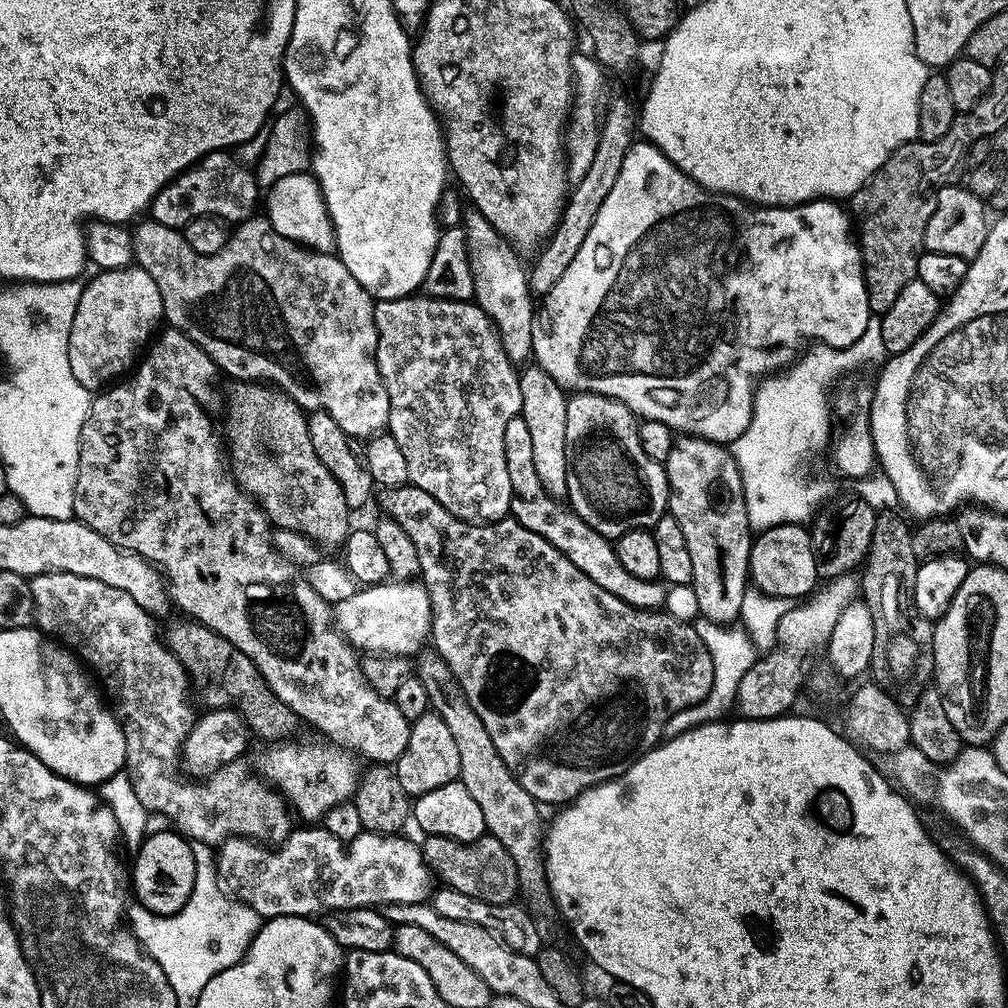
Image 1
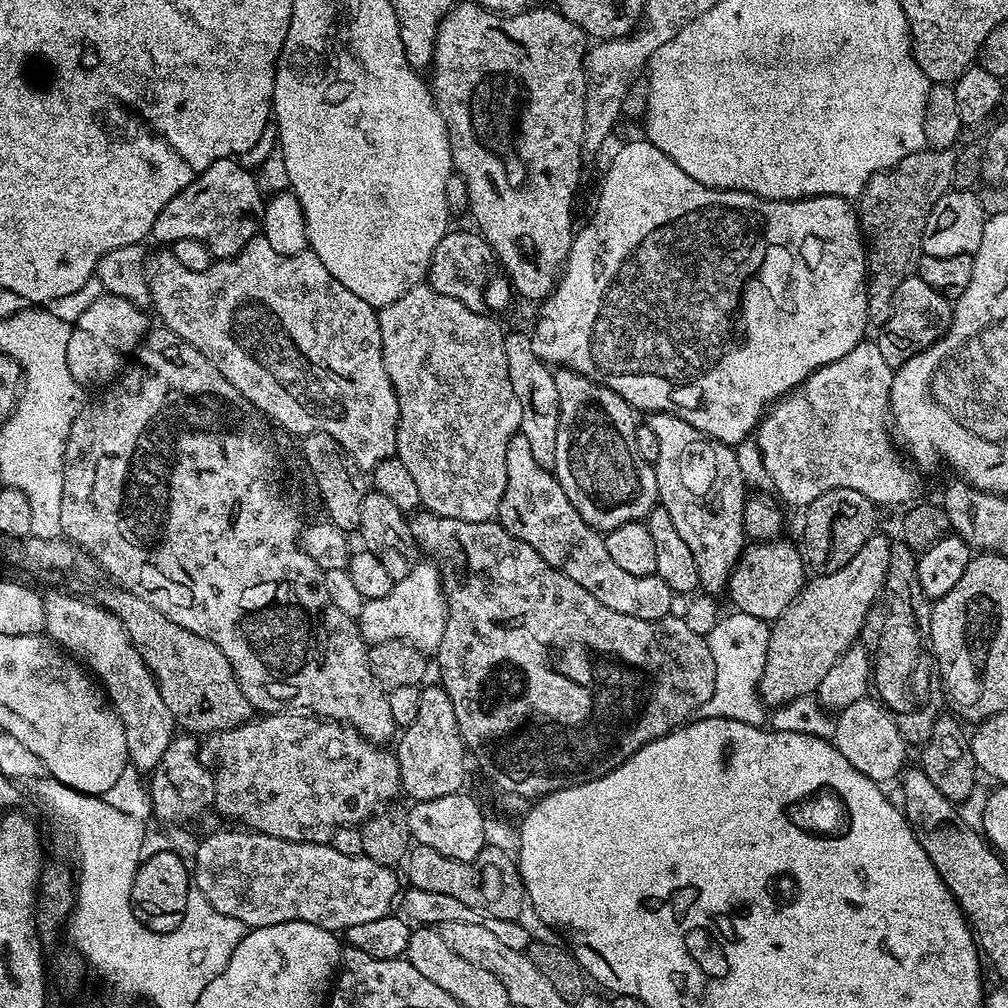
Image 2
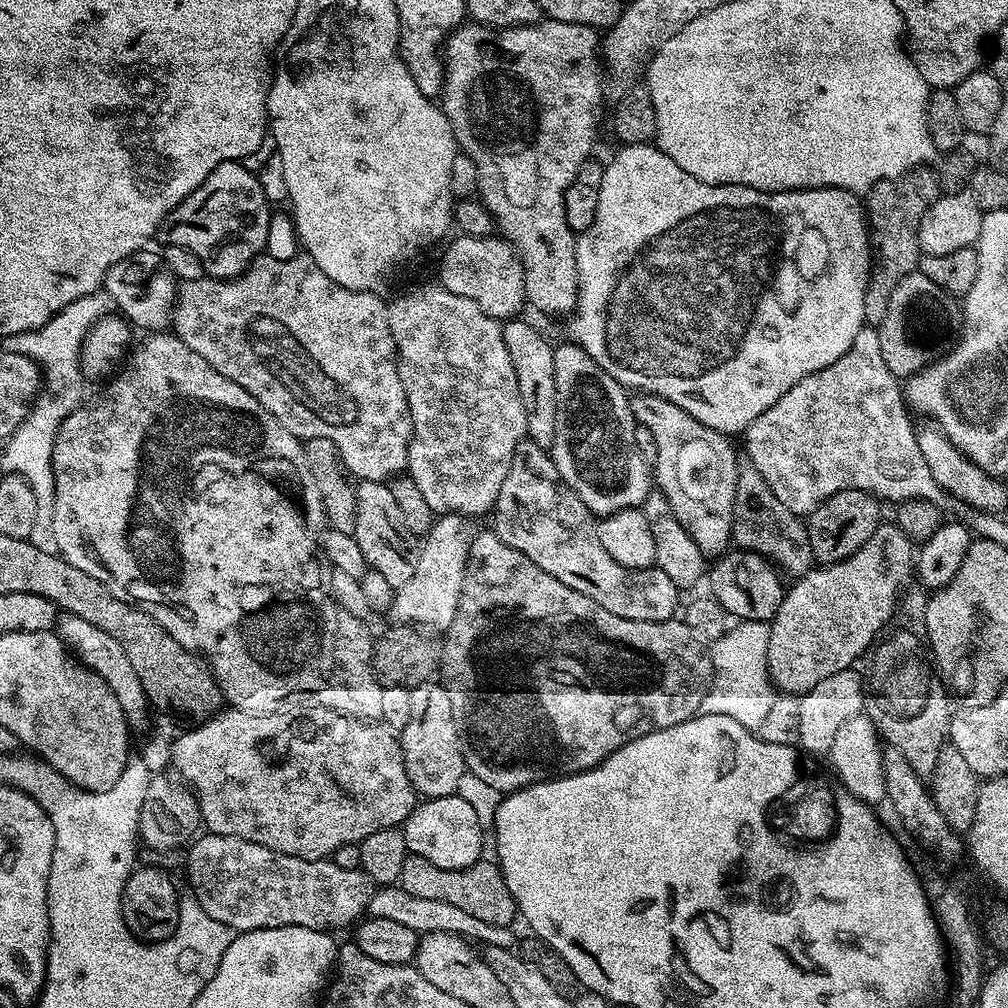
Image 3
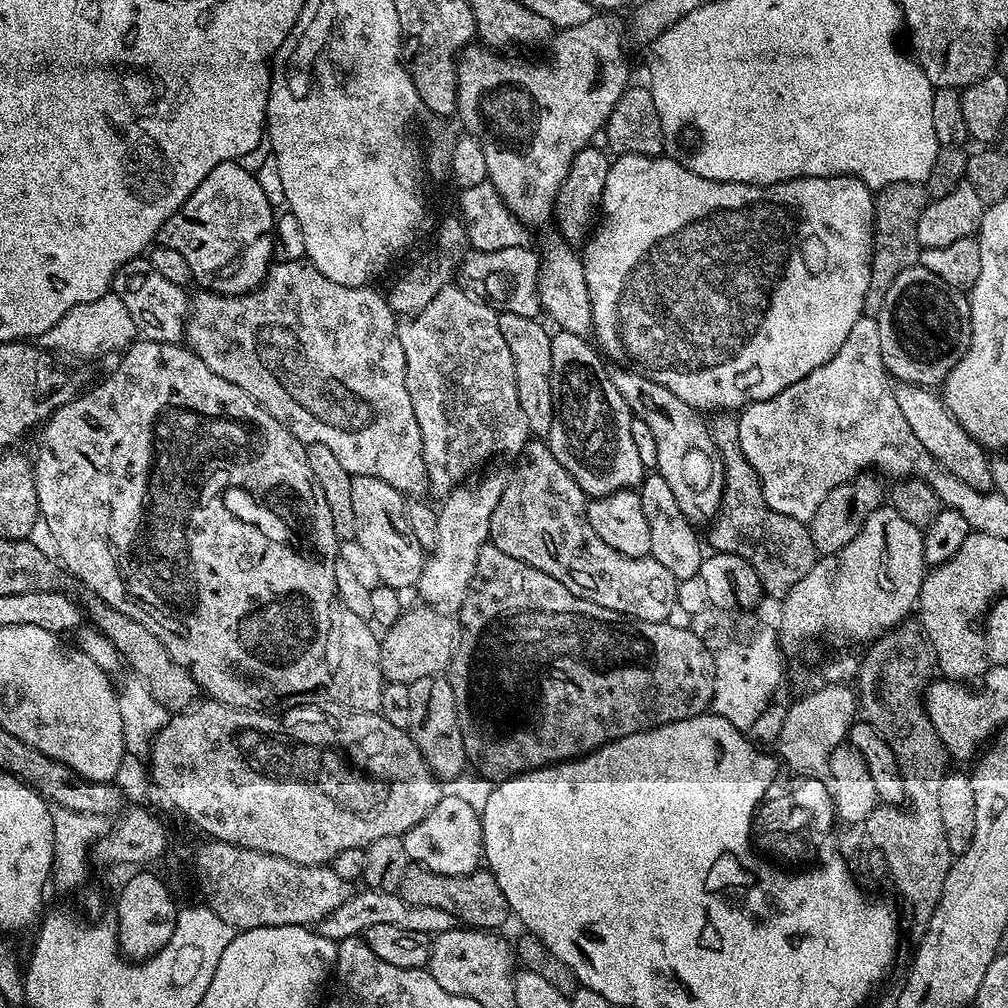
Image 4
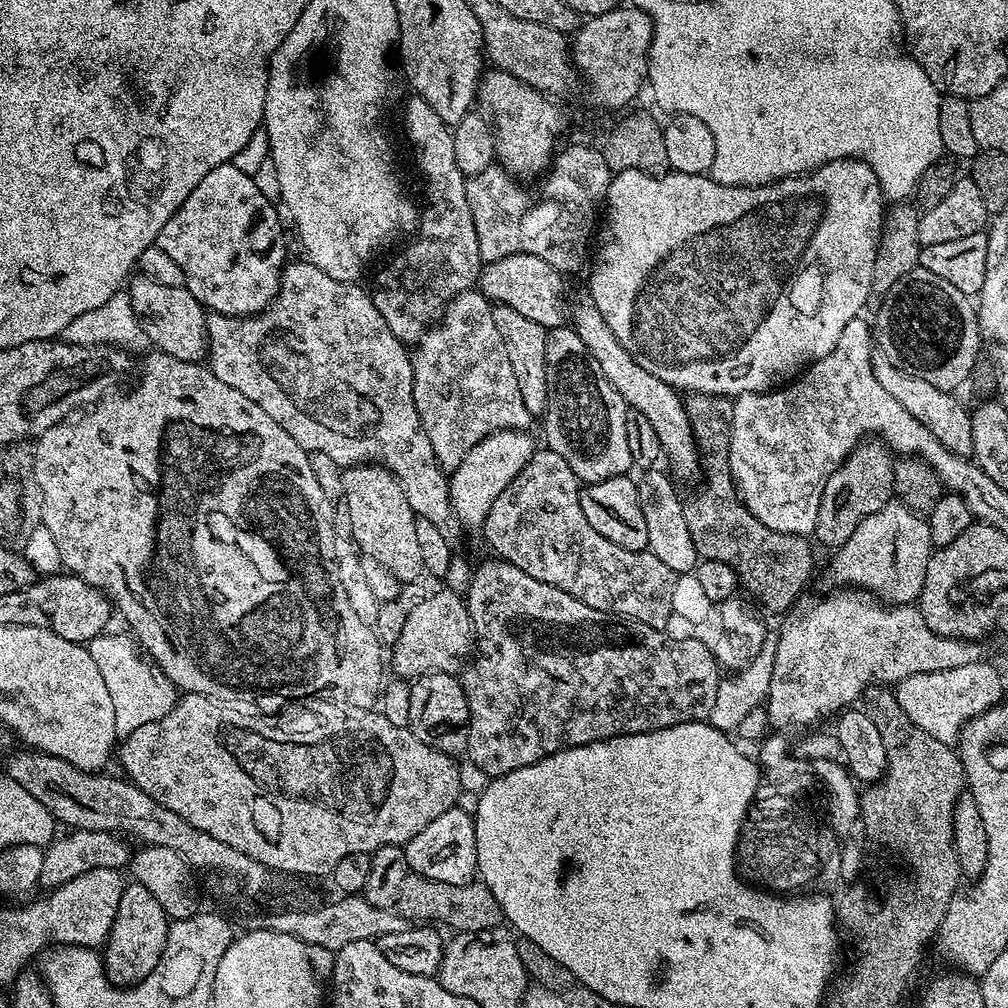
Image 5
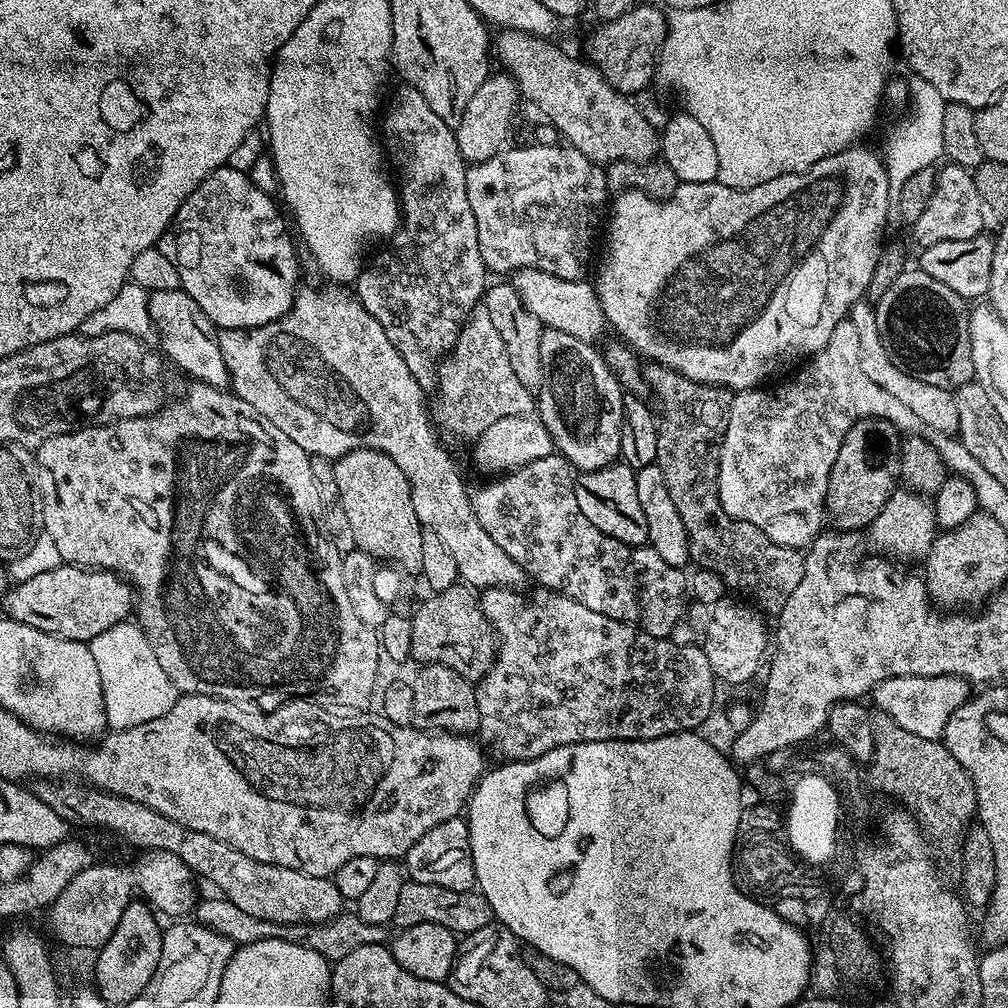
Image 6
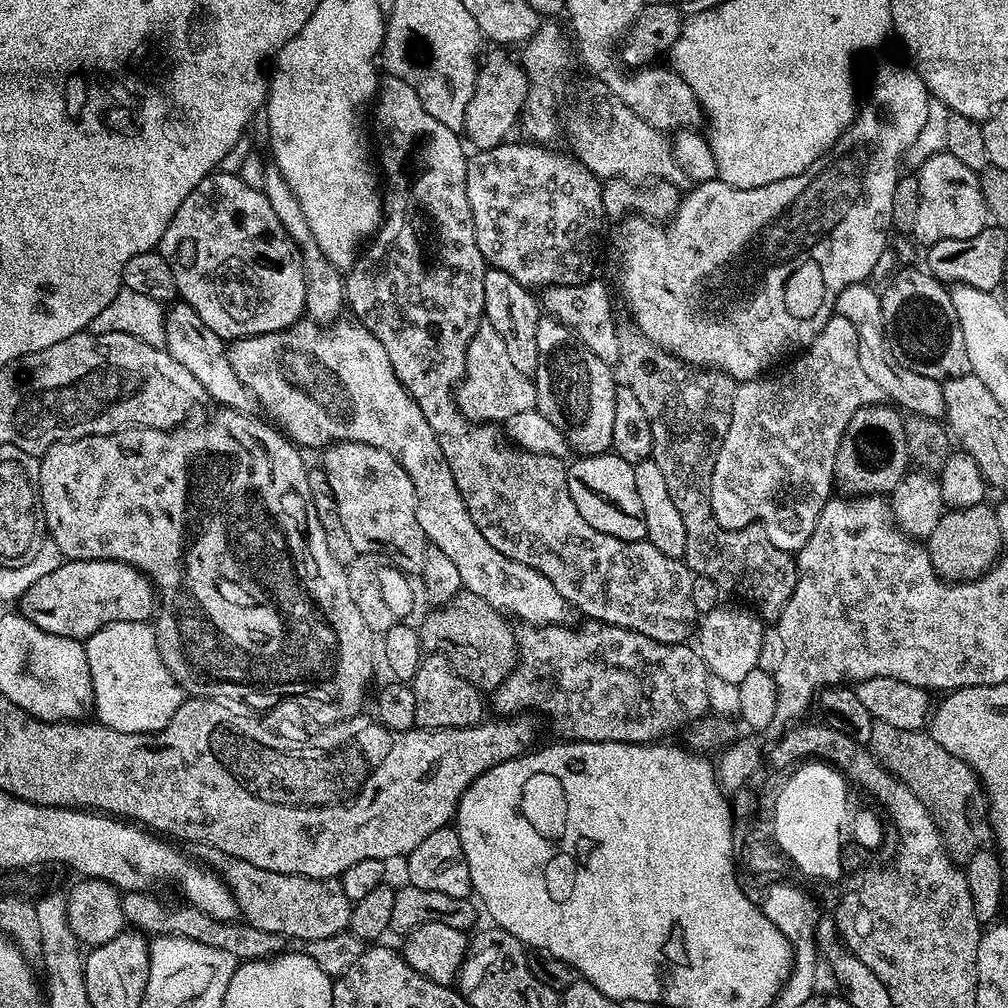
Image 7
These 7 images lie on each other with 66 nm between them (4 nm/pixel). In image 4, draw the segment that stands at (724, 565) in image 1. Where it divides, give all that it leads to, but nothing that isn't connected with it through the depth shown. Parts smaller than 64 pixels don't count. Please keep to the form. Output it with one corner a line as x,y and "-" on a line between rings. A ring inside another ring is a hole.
624,366
615,370
617,372
613,371
611,378
618,394
622,394
622,402
626,402
635,419
646,422
646,427
654,434
654,442
658,442
655,471
666,478
682,514
694,526
707,525
715,520
724,493
724,463
718,446
714,446
714,438
705,417
697,409
682,402
678,394
666,390
666,386
646,378
641,372

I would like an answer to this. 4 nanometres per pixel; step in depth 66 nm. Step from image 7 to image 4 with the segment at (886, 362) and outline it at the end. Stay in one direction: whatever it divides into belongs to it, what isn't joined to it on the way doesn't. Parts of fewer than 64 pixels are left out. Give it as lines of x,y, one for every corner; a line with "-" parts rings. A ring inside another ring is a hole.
919,384
895,385
898,398
898,410
910,422
910,430
914,430
914,438
934,454
934,458
954,478
962,478
970,486
974,486
979,492
987,492
992,488
992,465
989,453
976,441
958,421
952,417
950,410
944,404
939,395
936,396
931,387

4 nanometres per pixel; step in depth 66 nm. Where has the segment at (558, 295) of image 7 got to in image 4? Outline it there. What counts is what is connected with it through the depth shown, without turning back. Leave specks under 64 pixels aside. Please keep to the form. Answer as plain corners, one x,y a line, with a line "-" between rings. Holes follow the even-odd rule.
510,246
493,252
469,251
460,262
458,280
464,291
471,292
477,300
491,304
497,313
509,312
533,318
541,315
538,278
541,257
531,252
531,247

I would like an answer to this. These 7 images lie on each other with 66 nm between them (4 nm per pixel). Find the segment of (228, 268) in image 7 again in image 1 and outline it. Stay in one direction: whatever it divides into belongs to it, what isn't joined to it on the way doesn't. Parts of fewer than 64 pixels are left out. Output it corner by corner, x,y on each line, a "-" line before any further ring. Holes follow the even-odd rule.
227,151
212,152
170,181
152,199
150,216
162,226
177,230
183,230
188,223
200,217
215,217
220,222
229,220
229,225
235,226
257,211
256,199
259,196
261,199
262,189
255,175
235,155

